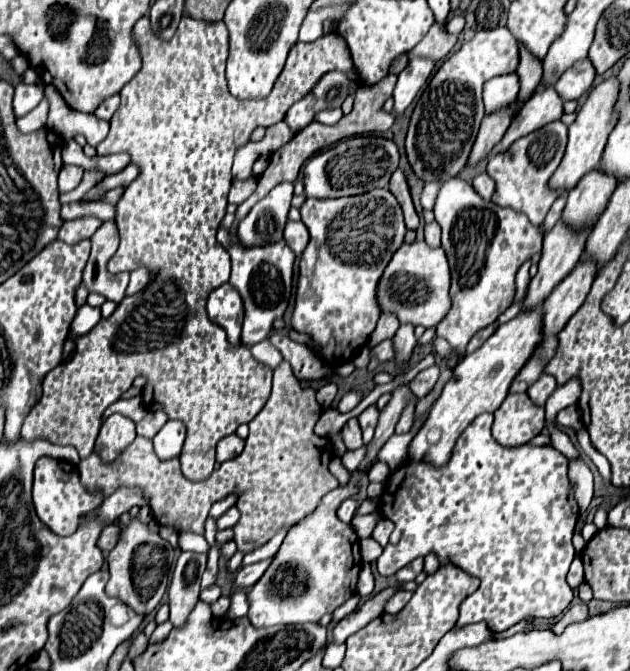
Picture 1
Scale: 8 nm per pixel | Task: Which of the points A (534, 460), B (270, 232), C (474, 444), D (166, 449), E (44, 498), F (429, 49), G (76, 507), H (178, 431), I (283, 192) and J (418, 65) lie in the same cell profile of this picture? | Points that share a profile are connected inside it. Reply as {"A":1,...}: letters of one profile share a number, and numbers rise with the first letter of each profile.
{"A":1,"B":2,"C":1,"D":3,"E":4,"F":5,"G":4,"H":3,"I":2,"J":6}

